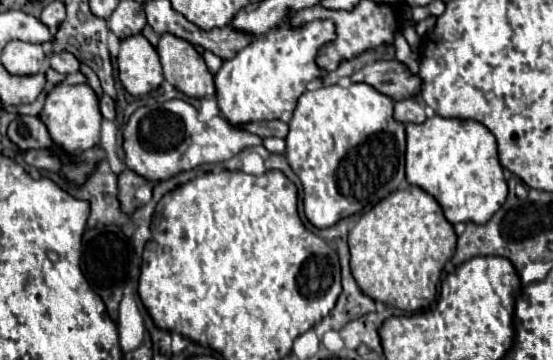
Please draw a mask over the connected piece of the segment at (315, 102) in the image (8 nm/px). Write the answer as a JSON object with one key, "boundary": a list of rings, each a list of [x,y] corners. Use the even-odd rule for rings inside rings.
{"boundary":[[[369,84],[303,92],[285,140],[285,158],[303,184],[305,216],[315,228],[373,208],[405,180],[405,126],[393,118],[393,100]]]}

